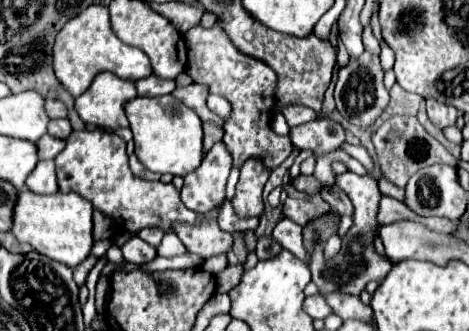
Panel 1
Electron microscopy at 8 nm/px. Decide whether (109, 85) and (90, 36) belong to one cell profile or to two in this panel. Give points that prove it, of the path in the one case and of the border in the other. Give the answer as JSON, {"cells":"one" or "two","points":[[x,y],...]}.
{"cells":"two","points":[[76,99],[82,92],[88,89],[92,80],[100,72],[111,72],[124,80],[135,83]]}

